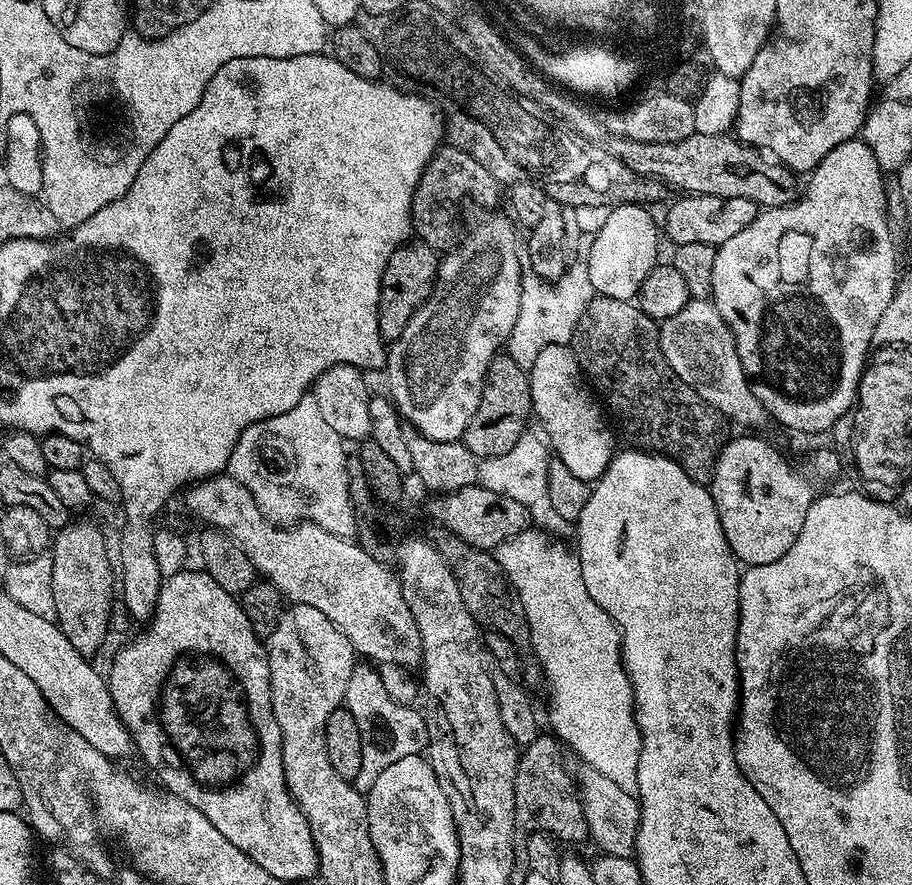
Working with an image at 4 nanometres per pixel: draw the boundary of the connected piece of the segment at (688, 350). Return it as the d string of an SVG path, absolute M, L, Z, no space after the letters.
M689 299L688 304L682 306L682 310L678 310L678 314L674 314L674 318L659 321L658 339L662 354L668 365L674 370L674 374L678 374L678 378L682 378L682 382L689 384L703 400L710 406L714 406L714 410L721 412L725 421L731 422L733 425L735 425L734 423L741 424L744 427L741 429L744 430L756 430L759 429L756 428L759 424L769 422L770 415L767 409L762 406L762 402L754 394L752 382L742 370L742 358L738 358L738 346L734 342L734 334L730 330L730 326L726 326L722 314L718 314L711 299Z

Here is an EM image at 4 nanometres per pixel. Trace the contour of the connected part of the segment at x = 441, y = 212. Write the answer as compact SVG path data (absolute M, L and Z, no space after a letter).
M451 146L441 147L433 154L414 190L412 227L415 235L434 249L451 249L457 243L455 212L459 210L460 203L467 196L473 196L484 204L492 204L496 200L496 188L496 179L485 168L478 166L470 154Z

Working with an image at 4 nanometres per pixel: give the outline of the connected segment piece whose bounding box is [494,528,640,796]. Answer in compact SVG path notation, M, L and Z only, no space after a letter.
M529 528L522 534L515 535L514 538L508 539L505 543L499 545L495 549L494 555L496 560L502 566L504 575L511 582L512 588L519 596L524 611L526 612L527 626L531 634L532 652L535 659L544 671L544 683L546 685L546 693L548 692L548 720L552 723L555 739L557 741L569 744L574 751L581 757L583 763L589 764L594 770L598 770L598 774L606 774L606 778L610 778L610 782L614 782L622 790L626 790L626 794L636 796L636 763L638 762L638 754L640 753L640 731L636 725L636 708L632 705L632 683L624 669L624 657L620 654L620 632L616 628L615 622L606 614L606 610L598 606L594 602L594 598L587 593L586 582L583 581L582 568L580 559L568 547L568 549L552 536L548 536L544 532Z

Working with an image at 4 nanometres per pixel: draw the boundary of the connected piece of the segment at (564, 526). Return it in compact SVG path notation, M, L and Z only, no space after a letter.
M526 430L506 454L483 457L477 463L477 481L480 486L500 496L512 498L524 506L531 514L532 524L556 536L571 537L574 532L573 523L562 518L551 505L550 494L547 493L546 466L550 459L547 443L532 430Z

